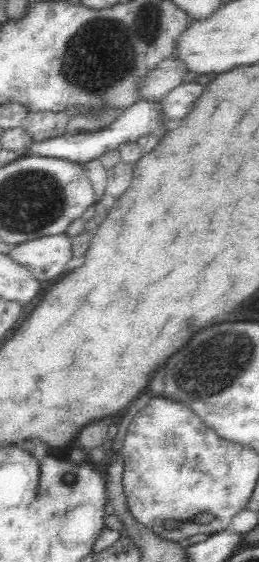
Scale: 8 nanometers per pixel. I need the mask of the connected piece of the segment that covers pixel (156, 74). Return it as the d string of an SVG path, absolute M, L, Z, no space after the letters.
M176 55L160 63L141 83L142 100L160 101L184 83L185 75L190 72Z

